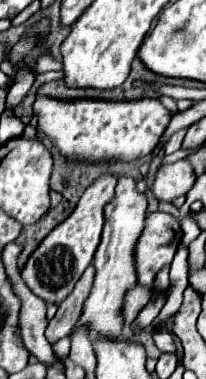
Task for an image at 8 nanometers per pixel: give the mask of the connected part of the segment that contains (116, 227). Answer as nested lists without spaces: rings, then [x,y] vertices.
[[[119,178],[117,188],[115,188],[115,198],[105,206],[105,226],[103,226],[103,236],[101,244],[95,252],[93,266],[97,270],[95,274],[95,284],[93,290],[85,302],[85,310],[77,326],[89,324],[91,326],[91,340],[95,340],[97,334],[101,336],[111,336],[111,338],[123,338],[121,328],[123,328],[123,316],[121,316],[121,306],[123,306],[123,294],[127,288],[131,288],[137,278],[135,278],[135,264],[133,264],[133,250],[137,244],[137,238],[141,236],[143,224],[147,215],[147,198],[137,192],[135,180],[133,178]]]

